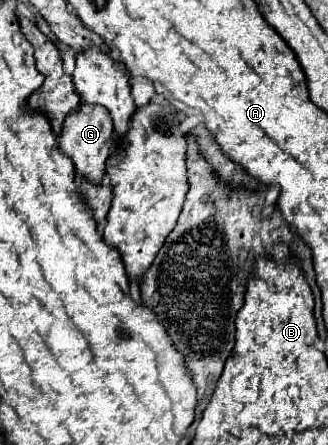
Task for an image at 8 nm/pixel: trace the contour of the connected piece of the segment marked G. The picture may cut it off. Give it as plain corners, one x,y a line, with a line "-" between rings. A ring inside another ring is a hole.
82,103
78,111
74,111
66,121
64,121
64,131
62,131
62,141
60,149
72,159
74,169
80,177
84,177
90,183
102,183
104,177
104,163
110,155
114,143
112,135
112,119
108,119
106,111
100,111
100,107
88,107
88,103

